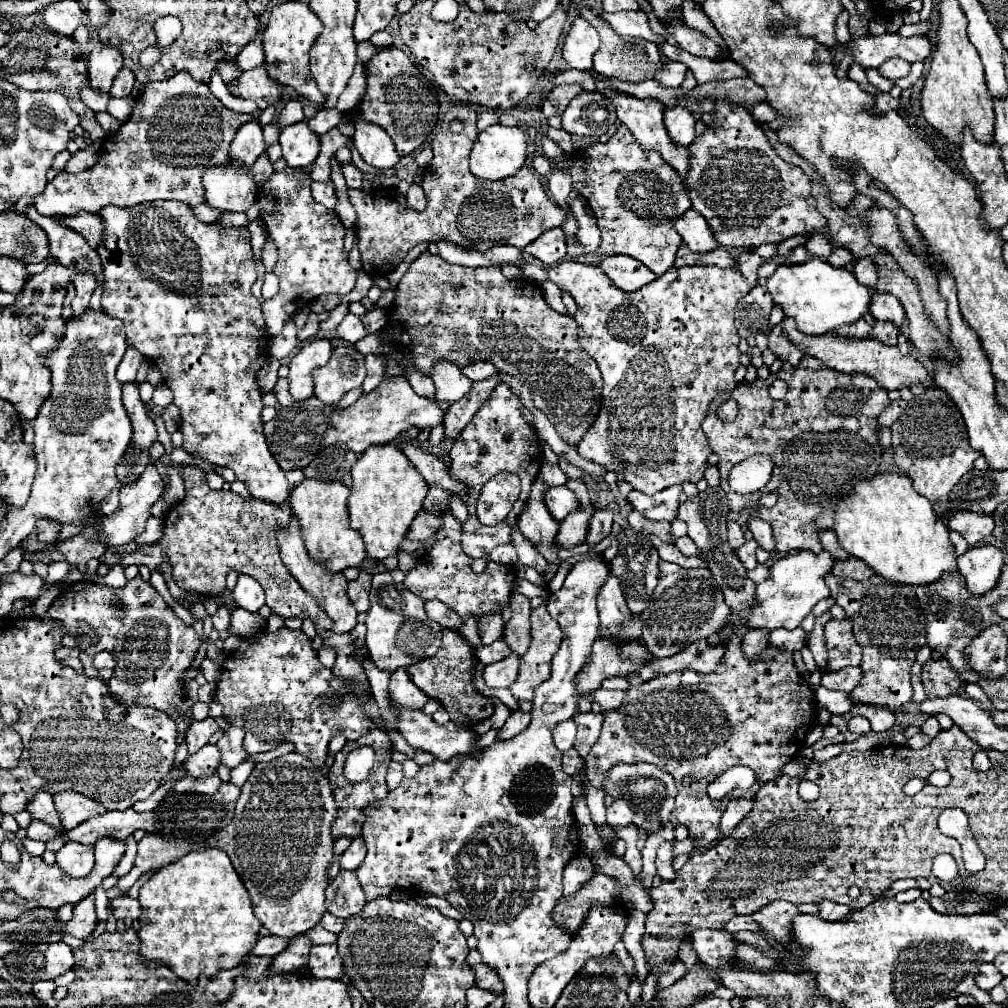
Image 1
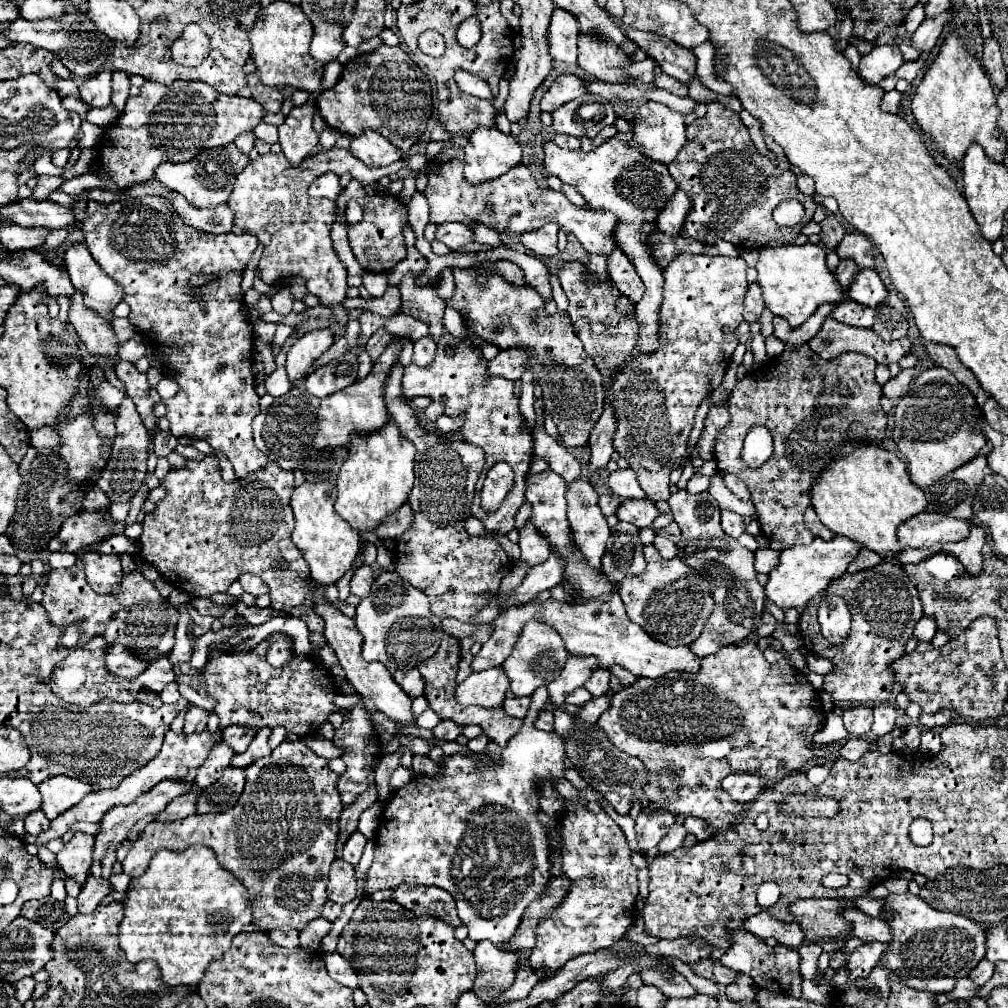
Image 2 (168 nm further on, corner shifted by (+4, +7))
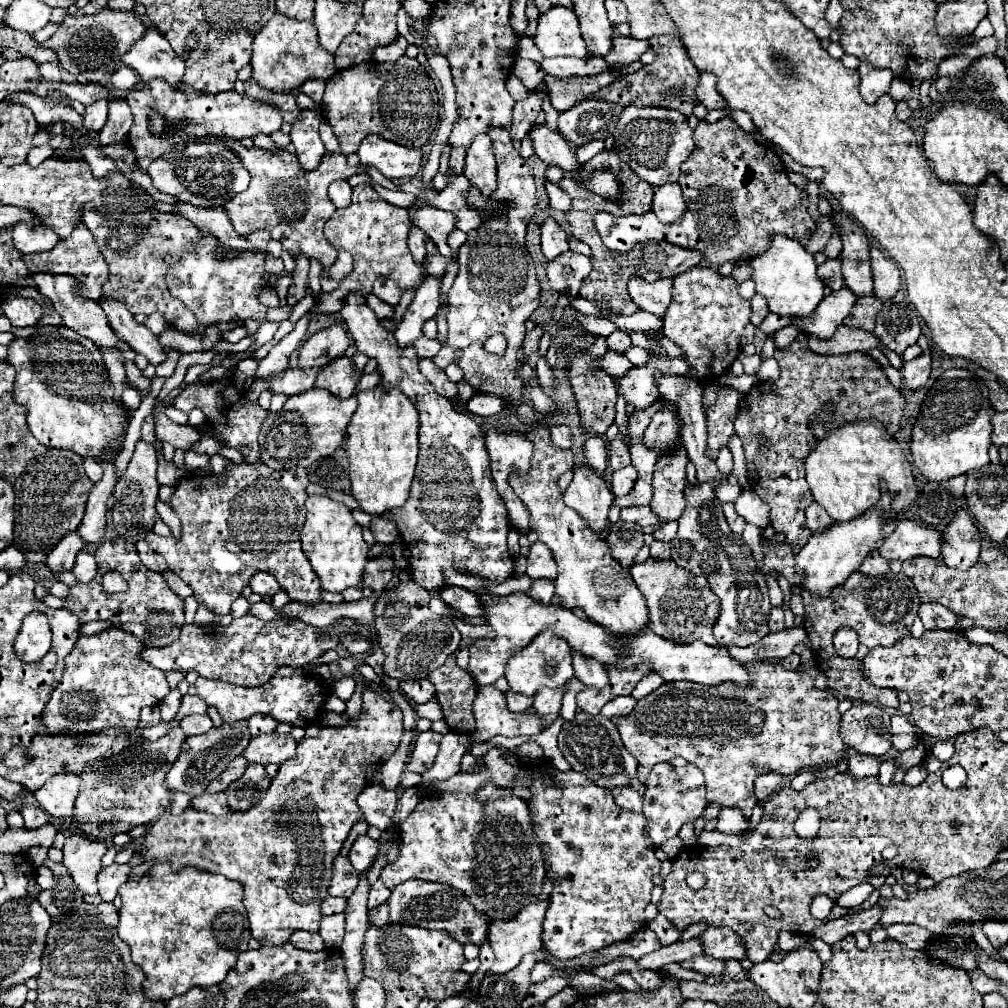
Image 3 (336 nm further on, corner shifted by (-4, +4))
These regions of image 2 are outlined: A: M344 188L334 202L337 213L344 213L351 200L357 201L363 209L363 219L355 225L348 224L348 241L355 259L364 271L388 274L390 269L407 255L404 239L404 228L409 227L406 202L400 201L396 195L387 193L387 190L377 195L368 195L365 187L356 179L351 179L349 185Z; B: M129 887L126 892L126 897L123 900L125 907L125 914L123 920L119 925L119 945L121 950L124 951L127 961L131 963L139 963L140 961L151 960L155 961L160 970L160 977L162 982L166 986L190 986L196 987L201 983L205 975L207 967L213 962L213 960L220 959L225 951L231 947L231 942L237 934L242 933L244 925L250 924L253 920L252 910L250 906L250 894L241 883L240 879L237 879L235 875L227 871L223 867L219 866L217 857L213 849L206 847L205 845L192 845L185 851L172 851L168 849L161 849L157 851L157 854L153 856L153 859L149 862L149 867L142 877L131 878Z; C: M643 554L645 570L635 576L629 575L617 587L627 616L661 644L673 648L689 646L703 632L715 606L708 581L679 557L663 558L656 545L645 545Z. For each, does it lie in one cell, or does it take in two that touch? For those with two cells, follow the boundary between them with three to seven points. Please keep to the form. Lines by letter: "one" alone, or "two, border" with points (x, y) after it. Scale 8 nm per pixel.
A: one
B: one
C: one

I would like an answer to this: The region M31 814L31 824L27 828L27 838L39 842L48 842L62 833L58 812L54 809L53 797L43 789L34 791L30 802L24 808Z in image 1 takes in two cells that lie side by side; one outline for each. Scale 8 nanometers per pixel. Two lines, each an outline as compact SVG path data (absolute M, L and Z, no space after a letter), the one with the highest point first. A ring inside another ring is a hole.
M43 789L34 791L34 795L30 802L26 803L24 810L31 814L32 819L48 823L56 827L59 834L63 834L60 821L58 821L58 812L54 809L53 797L49 792Z
M34 819L31 820L31 824L27 828L26 832L27 838L44 843L48 842L48 840L52 840L52 838L59 834L58 830L56 830L56 827Z

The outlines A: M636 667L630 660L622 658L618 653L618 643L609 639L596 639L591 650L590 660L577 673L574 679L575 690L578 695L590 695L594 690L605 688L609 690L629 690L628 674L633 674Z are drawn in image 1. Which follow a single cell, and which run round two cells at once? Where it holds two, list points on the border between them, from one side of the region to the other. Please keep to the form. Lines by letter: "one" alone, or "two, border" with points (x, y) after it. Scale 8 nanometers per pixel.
A: two, border (626, 676), (608, 677), (601, 684), (602, 686)

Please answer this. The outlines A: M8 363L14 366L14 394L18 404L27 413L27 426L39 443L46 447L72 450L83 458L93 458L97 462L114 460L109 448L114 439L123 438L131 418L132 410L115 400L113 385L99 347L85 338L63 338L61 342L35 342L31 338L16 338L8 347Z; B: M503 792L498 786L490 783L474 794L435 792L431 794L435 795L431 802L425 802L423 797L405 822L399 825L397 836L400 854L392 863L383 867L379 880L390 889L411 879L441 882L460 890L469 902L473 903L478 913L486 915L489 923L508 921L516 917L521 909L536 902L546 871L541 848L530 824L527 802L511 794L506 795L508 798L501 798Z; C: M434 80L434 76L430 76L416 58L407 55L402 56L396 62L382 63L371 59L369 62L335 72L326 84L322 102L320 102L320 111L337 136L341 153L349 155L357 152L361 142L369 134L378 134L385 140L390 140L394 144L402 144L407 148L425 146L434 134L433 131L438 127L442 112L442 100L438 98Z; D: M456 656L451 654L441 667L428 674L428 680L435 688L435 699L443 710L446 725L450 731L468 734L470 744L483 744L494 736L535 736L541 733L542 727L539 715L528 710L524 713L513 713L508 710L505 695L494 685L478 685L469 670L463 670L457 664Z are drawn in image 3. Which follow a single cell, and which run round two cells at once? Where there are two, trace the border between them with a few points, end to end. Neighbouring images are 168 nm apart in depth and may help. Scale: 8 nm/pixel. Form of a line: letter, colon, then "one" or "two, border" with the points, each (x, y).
A: one
B: one
C: one
D: two, border (478, 685), (471, 706), (473, 728), (469, 735)

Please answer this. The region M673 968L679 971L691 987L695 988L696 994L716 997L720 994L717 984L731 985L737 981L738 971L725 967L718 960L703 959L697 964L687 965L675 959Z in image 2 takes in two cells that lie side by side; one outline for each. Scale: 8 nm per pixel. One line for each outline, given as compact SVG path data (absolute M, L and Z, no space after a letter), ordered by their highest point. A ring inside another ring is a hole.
M703 959L697 964L692 964L694 973L698 976L709 979L716 984L731 985L737 981L738 971L733 971L729 967L725 967L718 960Z
M675 959L675 961L673 961L673 968L687 979L691 987L695 988L696 994L709 995L710 997L716 997L720 994L717 984L714 983L714 981L712 982L709 979L705 979L699 975L697 976L691 965Z

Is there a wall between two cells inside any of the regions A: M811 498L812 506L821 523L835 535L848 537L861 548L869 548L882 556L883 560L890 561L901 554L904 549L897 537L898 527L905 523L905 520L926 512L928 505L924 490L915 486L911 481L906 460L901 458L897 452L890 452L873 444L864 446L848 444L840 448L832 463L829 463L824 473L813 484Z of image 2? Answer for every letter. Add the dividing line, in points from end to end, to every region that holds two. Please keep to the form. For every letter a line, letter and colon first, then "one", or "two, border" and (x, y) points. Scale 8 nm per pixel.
A: one

